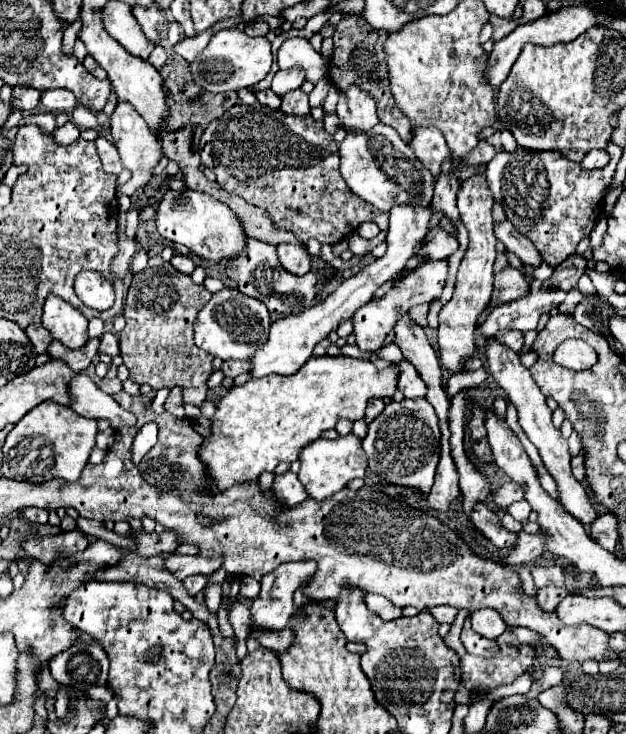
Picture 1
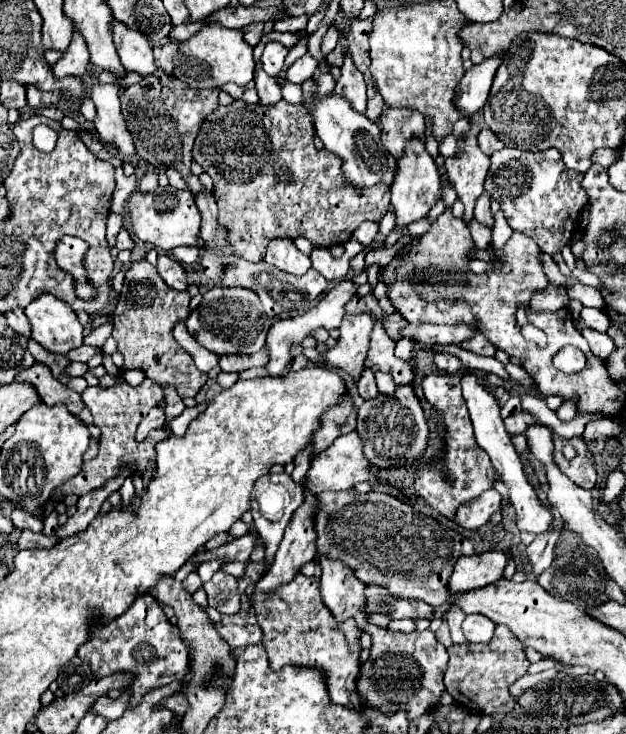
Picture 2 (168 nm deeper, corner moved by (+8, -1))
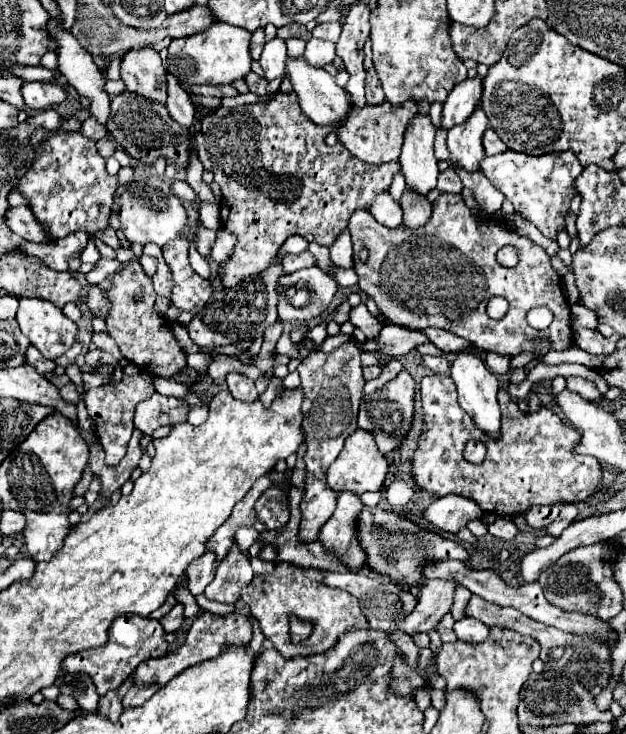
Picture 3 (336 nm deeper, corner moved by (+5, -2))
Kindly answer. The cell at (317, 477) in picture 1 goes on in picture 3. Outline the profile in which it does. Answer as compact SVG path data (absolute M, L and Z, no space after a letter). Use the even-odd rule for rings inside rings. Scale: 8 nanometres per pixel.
M355 430L345 440L345 446L343 446L341 454L337 456L337 460L329 466L329 470L327 470L327 486L337 494L347 492L347 490L355 492L355 494L363 494L365 490L377 492L383 486L385 474L387 474L387 460L377 452L373 434L365 432L365 430Z

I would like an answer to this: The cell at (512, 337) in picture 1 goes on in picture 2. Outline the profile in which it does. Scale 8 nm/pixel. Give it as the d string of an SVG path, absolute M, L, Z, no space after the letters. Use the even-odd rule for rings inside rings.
M474 333L470 339L466 339L466 343L460 345L462 349L466 351L472 351L476 355L486 355L486 357L492 357L496 353L496 347L482 335L482 333Z

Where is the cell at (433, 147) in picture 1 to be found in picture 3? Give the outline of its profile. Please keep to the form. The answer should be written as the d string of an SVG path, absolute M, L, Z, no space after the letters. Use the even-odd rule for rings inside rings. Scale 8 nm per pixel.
M383 102L379 106L365 106L365 108L353 108L349 114L349 120L337 128L337 136L341 144L359 160L369 162L369 164L385 164L391 160L399 160L399 152L403 146L403 134L409 124L409 120L417 116L417 104L399 104L393 106L389 102Z

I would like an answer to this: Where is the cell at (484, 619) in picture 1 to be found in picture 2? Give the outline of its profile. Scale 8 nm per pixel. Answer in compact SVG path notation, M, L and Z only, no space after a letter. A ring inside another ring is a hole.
M466 615L462 631L470 643L486 643L494 635L494 623L490 623L484 615Z

